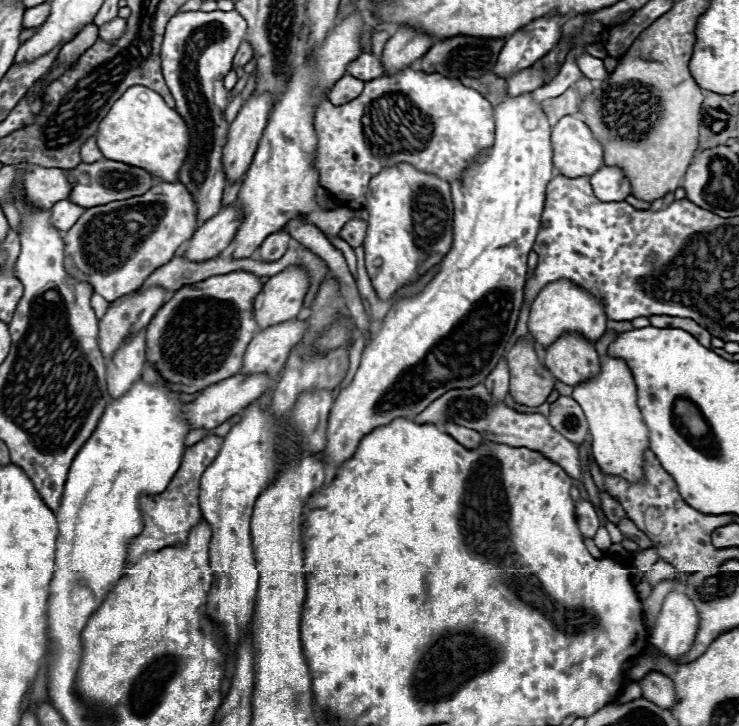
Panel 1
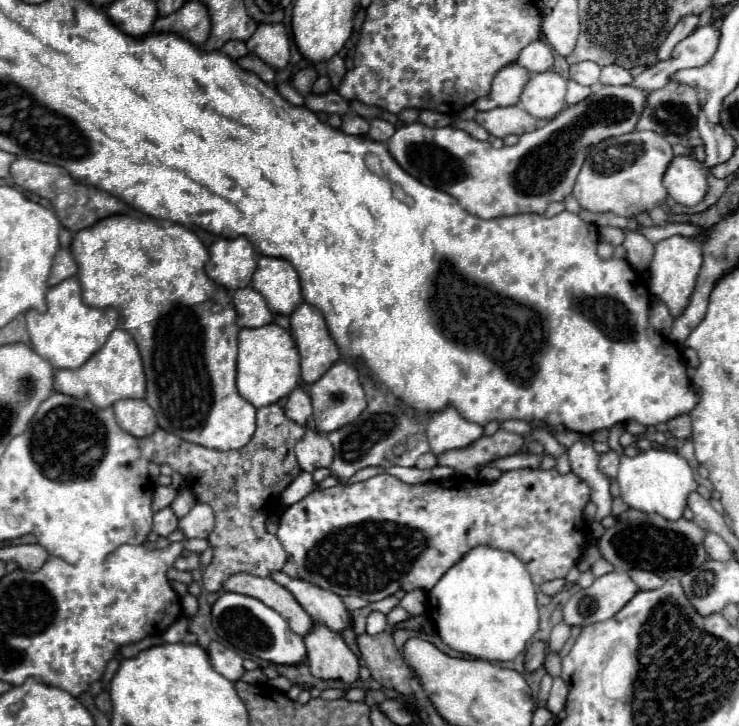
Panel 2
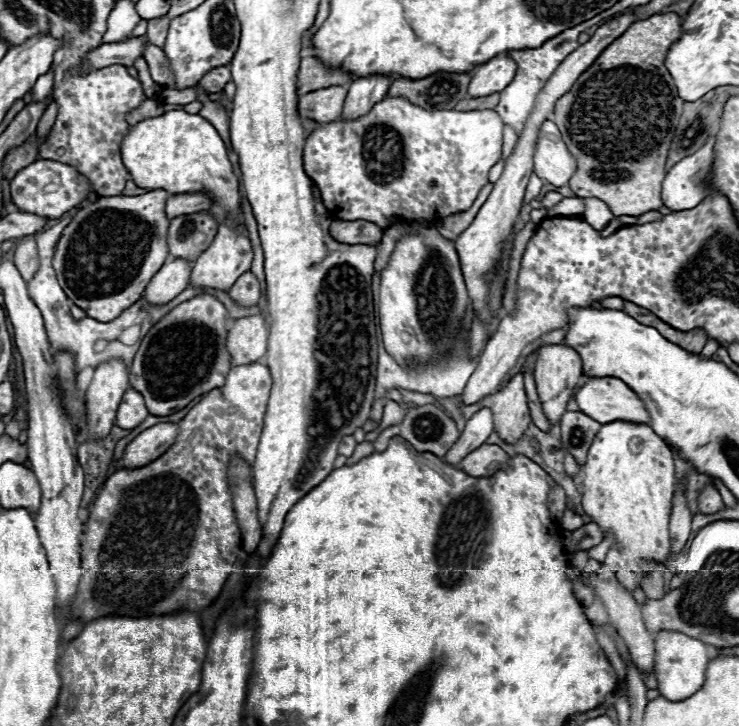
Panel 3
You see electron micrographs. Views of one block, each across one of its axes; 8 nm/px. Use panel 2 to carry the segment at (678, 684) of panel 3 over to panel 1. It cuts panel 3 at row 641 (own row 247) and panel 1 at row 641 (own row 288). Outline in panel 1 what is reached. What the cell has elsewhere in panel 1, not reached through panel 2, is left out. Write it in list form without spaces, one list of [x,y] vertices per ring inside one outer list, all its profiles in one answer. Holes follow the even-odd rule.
[[[674,588],[664,598],[656,626],[650,632],[650,644],[660,648],[660,652],[670,658],[680,658],[692,648],[696,630],[696,606],[692,606],[692,600],[682,590]]]

